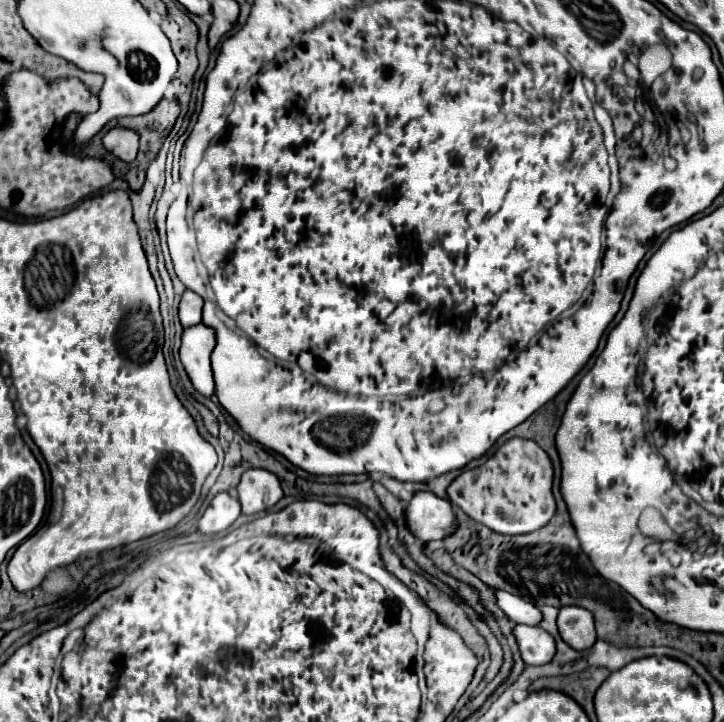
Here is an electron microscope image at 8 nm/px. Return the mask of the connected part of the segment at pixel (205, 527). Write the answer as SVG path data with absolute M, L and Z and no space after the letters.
M218 492L206 512L202 514L198 528L204 534L218 534L234 524L234 520L240 516L240 502L232 498L228 492Z

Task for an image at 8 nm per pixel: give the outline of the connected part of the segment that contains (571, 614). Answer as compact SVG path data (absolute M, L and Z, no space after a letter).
M564 606L558 614L558 630L566 644L576 650L586 650L596 642L596 628L592 614L580 606Z

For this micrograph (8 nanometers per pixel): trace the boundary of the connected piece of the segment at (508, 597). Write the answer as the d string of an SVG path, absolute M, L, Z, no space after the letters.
M494 590L496 598L498 598L498 606L504 610L504 614L514 622L514 624L528 624L528 626L536 626L540 624L540 608L526 602L520 596L512 596L510 592L502 592L502 590Z

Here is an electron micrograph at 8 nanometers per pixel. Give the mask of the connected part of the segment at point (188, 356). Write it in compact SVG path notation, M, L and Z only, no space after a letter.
M196 324L184 330L182 334L182 346L180 346L180 360L194 384L194 388L204 394L214 394L214 378L210 368L210 354L214 350L214 330Z

